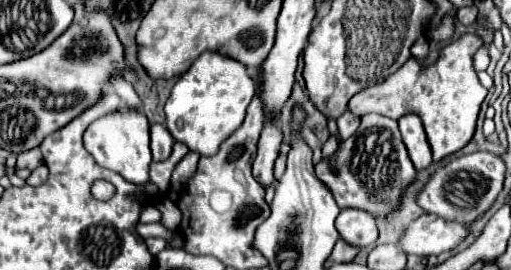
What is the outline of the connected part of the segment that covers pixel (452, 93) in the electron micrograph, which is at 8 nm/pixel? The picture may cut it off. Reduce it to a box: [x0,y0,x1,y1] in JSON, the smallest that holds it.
[348,34,488,162]

